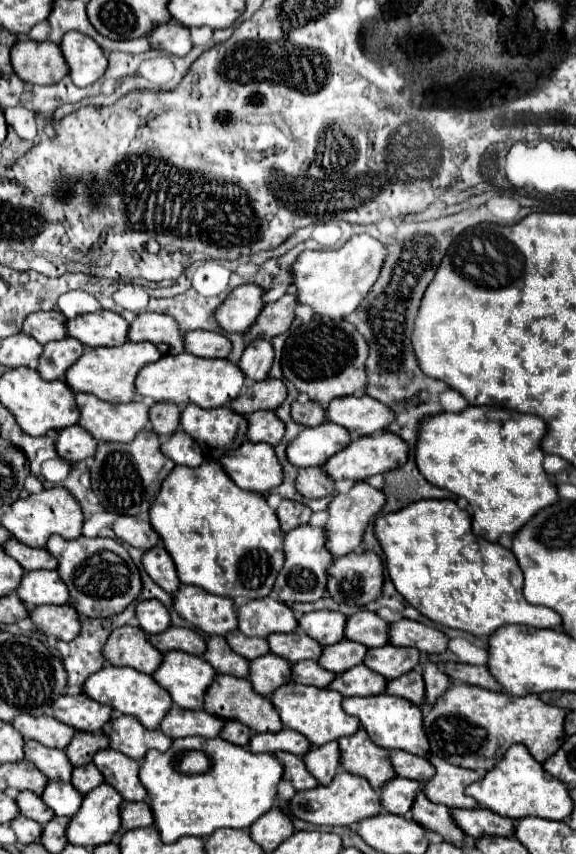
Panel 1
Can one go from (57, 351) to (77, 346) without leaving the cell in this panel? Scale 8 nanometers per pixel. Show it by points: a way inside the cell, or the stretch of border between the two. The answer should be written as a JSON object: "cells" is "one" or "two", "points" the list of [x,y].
{"cells":"one","points":[[59,349]]}

